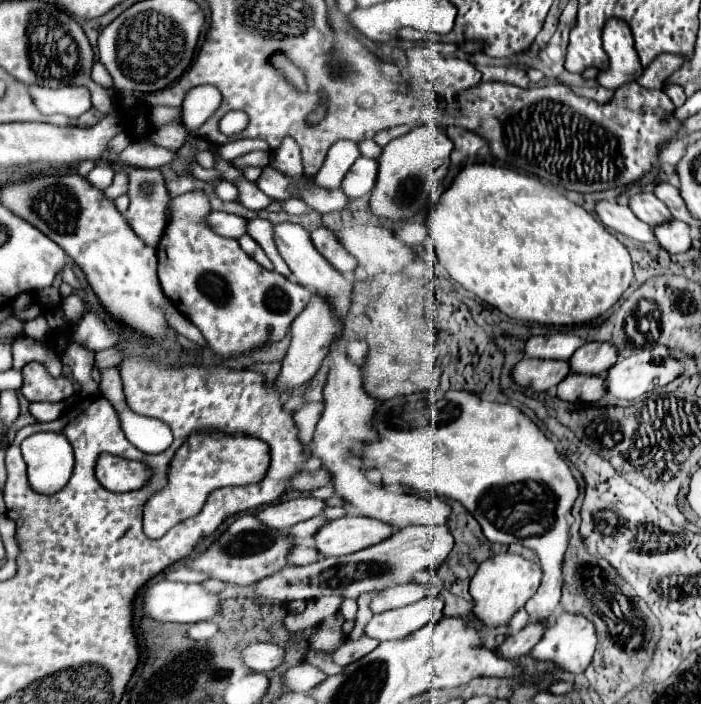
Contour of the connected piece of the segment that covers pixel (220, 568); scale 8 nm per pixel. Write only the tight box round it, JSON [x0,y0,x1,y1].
[188,514,296,586]

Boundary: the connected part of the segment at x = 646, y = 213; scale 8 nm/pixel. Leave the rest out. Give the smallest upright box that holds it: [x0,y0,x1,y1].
[630,192,672,226]

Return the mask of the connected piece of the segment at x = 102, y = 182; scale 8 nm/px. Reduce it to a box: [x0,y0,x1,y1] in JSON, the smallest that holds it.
[88,164,114,190]

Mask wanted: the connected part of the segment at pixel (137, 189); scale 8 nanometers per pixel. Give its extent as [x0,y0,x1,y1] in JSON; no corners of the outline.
[114,166,170,248]

